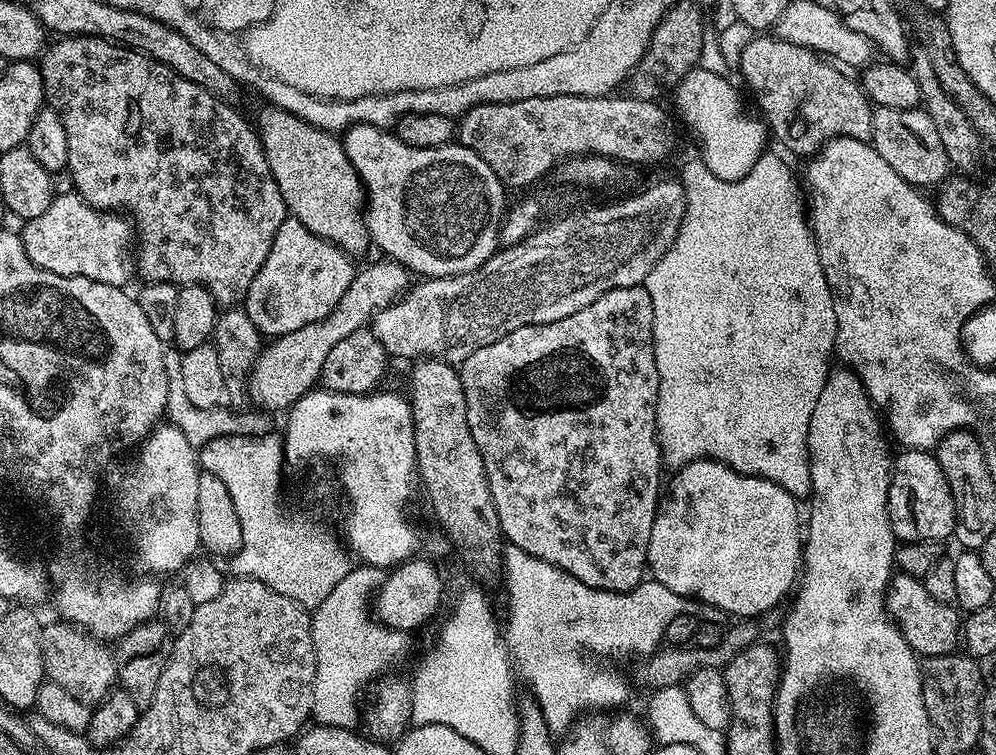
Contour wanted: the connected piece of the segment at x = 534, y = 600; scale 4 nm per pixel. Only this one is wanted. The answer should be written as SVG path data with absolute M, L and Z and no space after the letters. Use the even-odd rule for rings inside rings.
M505 543L502 548L503 576L504 588L508 591L508 625L504 628L504 636L516 655L517 670L528 679L531 695L539 704L548 729L554 734L566 731L579 712L588 712L591 708L616 708L628 700L627 682L619 680L606 665L595 664L590 657L584 656L584 648L598 656L628 656L633 652L639 658L647 658L664 644L666 626L670 626L678 614L701 615L701 601L674 594L674 590L662 586L657 580L645 578L633 592L598 590L510 543Z

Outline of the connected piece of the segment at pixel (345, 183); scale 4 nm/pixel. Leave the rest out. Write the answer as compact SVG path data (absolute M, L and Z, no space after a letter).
M264 106L254 124L270 174L274 182L278 182L291 219L302 222L306 230L329 240L346 253L355 254L370 248L368 228L364 224L364 183L354 170L343 143L333 133L318 130L281 108Z

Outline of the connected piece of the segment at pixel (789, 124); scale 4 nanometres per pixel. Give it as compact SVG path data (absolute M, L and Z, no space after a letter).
M772 34L757 36L760 37L750 41L740 52L740 72L760 107L758 112L767 131L775 139L777 136L794 155L804 156L803 158L815 156L828 141L836 140L839 136L871 141L873 105L864 95L859 83L847 76L847 71L841 70L835 63L821 58L808 48L794 46L794 42L778 40Z

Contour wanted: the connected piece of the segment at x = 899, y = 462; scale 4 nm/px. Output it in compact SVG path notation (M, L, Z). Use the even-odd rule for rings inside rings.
M904 450L901 451L901 456L898 455L893 459L892 462L892 477L890 478L890 486L888 487L888 517L890 518L890 526L892 532L896 535L897 541L907 542L910 540L938 540L941 542L947 541L955 533L956 530L956 503L952 497L952 491L950 486L946 482L946 478L942 474L942 470L938 466L935 455L928 450Z

